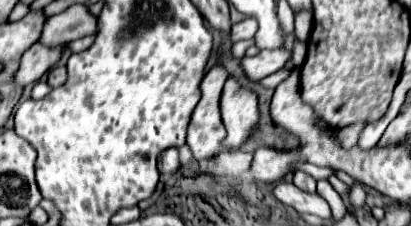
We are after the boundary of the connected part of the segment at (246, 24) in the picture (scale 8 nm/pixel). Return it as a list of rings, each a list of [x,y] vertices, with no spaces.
[[[244,19],[240,23],[234,23],[230,29],[230,41],[242,41],[242,39],[252,39],[252,35],[256,33],[256,23],[252,23],[252,19]]]

